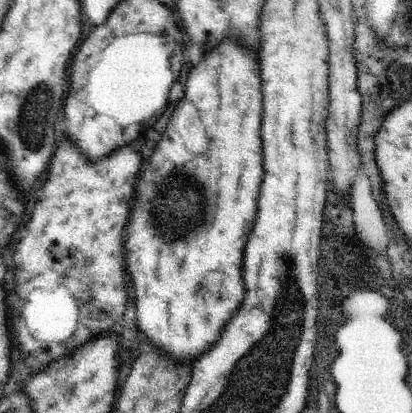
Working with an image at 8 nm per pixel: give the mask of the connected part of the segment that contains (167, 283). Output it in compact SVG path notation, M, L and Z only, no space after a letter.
M226 37L214 51L206 53L206 57L190 71L186 91L178 107L174 109L168 127L162 135L162 141L158 143L156 151L150 157L150 163L140 171L140 181L136 185L136 203L132 207L130 221L126 225L126 269L134 279L134 291L136 291L136 305L138 305L138 325L142 333L152 341L152 345L158 345L172 353L178 361L196 359L202 355L222 333L222 327L228 323L228 319L234 315L234 311L240 307L244 299L244 283L242 283L242 259L244 259L244 247L248 243L248 235L254 227L256 215L258 215L258 195L260 185L264 177L264 155L262 155L262 137L260 137L260 125L262 125L262 81L260 81L260 63L258 63L258 51L246 51L246 47L238 47L238 43L230 43Z

